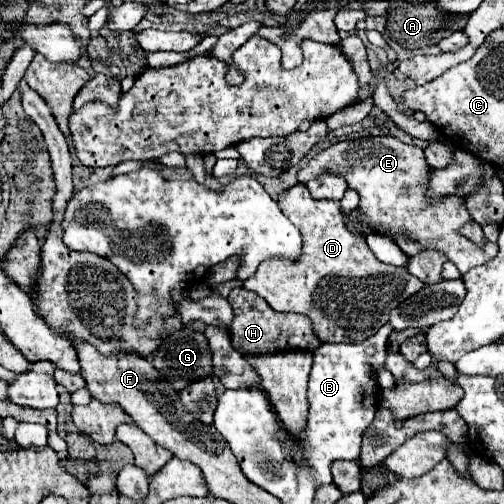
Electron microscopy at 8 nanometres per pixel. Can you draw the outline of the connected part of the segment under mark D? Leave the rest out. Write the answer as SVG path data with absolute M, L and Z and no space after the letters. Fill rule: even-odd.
M295 184L277 196L277 204L281 212L299 228L303 236L301 256L297 260L283 260L275 256L269 260L263 260L257 272L243 286L263 296L267 304L277 312L297 312L307 316L313 324L313 334L319 338L319 342L331 342L331 344L361 342L373 336L377 328L389 322L389 312L395 308L395 304L407 300L409 296L421 290L423 286L421 280L411 276L405 268L379 262L375 254L369 250L365 236L359 232L351 232L347 228L347 218L343 216L339 202L313 200L305 184Z

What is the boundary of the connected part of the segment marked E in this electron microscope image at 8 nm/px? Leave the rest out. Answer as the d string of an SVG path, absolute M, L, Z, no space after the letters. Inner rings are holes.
M369 136L337 142L315 154L307 166L297 172L297 180L309 182L311 176L319 176L323 172L341 174L349 188L361 196L361 216L369 226L373 226L373 230L379 234L409 232L413 240L423 244L423 248L445 252L461 274L489 262L497 254L497 244L485 244L479 248L459 234L459 228L471 220L468 210L463 210L463 200L449 196L441 204L427 204L425 182L429 176L429 164L425 162L423 150L417 146L403 144L393 136Z

